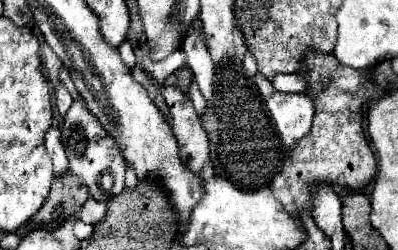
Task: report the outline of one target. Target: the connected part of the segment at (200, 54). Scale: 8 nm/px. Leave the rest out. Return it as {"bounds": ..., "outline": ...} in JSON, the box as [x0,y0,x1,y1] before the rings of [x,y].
{"bounds":[183,18,213,104],"outline":[[[201,18],[193,20],[193,24],[189,26],[189,32],[185,34],[183,50],[187,52],[187,64],[189,64],[191,72],[195,74],[195,80],[197,80],[207,104],[211,104],[211,100],[213,100],[213,60],[211,60],[203,34],[205,32],[203,32]]]}

